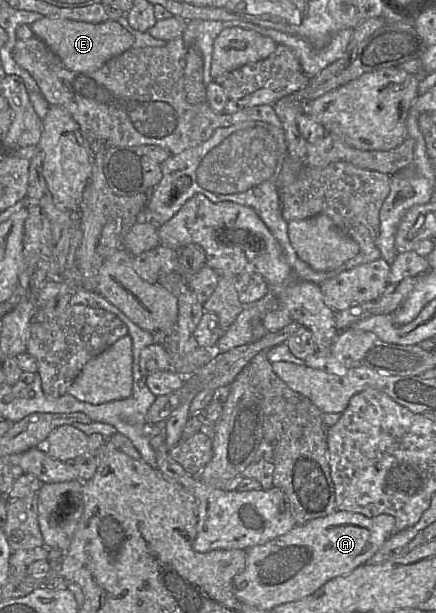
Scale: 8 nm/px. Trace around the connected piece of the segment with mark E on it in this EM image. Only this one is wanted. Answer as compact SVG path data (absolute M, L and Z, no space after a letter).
M43 16L30 25L34 37L44 42L61 60L66 69L91 72L101 68L110 59L133 47L134 37L117 21L87 23Z

